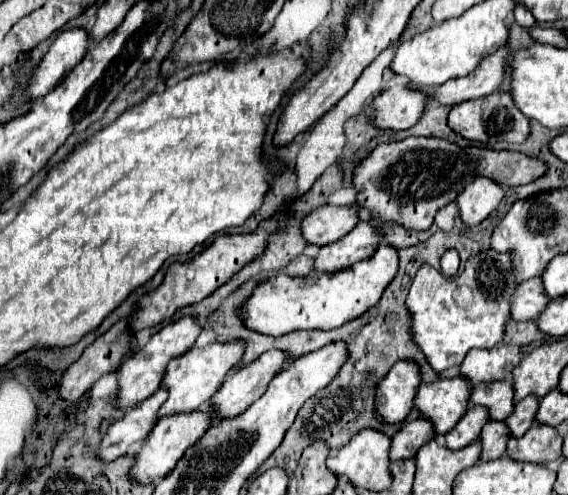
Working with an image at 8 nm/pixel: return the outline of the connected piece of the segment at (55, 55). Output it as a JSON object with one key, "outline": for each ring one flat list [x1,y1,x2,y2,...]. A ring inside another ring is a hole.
{"outline":[[86,28,64,30,34,70,34,78,28,86,28,96,34,100,54,90,54,86,58,86,58,82,62,82,62,78,66,78,66,74,70,74,70,70,74,70,74,66,86,56,88,48,90,34]]}

